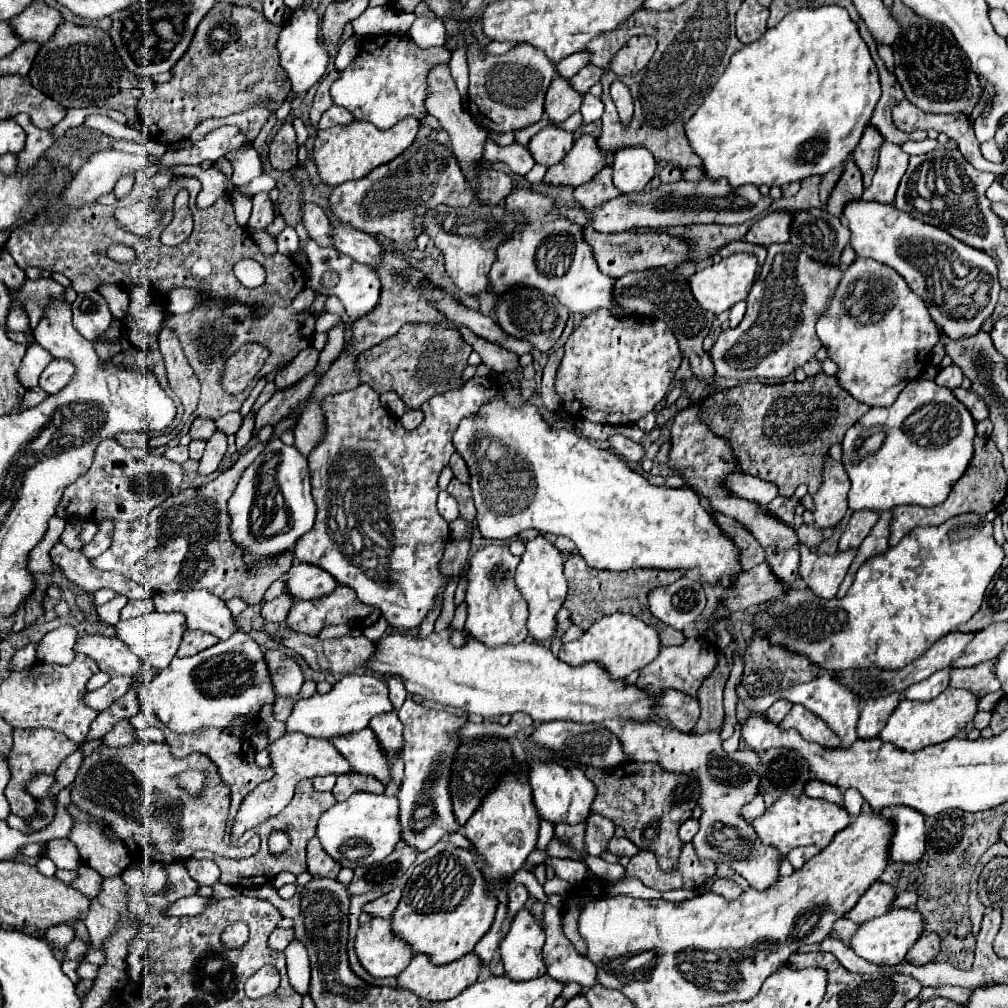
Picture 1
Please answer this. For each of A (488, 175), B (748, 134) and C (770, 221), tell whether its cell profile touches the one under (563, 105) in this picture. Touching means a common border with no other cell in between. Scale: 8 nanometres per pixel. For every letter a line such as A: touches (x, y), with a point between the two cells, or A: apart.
A: apart
B: apart
C: apart

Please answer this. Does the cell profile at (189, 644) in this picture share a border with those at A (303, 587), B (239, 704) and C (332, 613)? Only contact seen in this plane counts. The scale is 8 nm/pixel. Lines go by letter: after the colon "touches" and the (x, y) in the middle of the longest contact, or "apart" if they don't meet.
A: apart
B: touches (197, 652)
C: apart

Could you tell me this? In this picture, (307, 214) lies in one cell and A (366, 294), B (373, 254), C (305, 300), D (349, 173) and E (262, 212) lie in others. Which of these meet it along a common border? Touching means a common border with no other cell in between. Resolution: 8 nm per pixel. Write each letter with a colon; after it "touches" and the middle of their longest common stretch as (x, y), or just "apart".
A: touches (318, 243)
B: touches (330, 236)
C: apart
D: apart
E: apart

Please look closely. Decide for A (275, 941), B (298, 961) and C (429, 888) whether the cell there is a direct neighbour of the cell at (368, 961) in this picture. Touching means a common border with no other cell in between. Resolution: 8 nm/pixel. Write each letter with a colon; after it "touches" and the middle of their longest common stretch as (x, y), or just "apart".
A: apart
B: apart
C: touches (400, 939)

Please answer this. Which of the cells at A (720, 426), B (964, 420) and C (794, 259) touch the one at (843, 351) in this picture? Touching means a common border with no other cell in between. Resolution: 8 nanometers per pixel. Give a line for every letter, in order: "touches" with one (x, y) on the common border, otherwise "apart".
A: touches (849, 392)
B: touches (897, 396)
C: touches (826, 309)

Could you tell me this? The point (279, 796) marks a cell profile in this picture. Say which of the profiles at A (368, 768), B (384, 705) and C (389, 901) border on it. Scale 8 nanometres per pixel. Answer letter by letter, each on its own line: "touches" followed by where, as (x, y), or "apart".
A: touches (342, 755)
B: touches (308, 735)
C: apart

